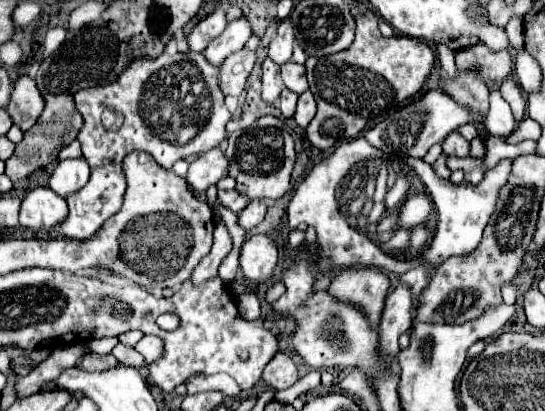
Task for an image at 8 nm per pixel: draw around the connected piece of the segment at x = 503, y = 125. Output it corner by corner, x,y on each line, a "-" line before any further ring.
492,92
490,94
490,112
488,116
480,118
480,124
492,134
492,136
510,136
516,128
516,122
512,118
510,106
508,102
504,102
504,98
500,96
500,92

